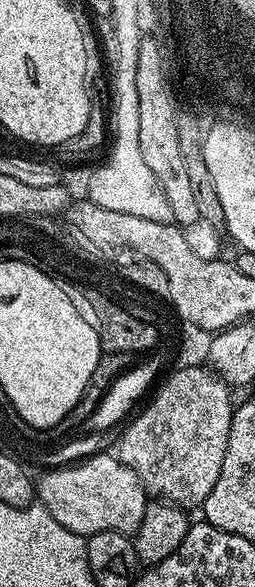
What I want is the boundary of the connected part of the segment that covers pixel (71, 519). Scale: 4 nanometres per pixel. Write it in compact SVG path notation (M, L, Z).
M115 454L91 455L75 465L57 466L44 472L35 484L38 503L58 525L66 525L66 529L85 537L103 531L117 531L132 537L138 525L142 525L150 496L138 473L121 463Z

